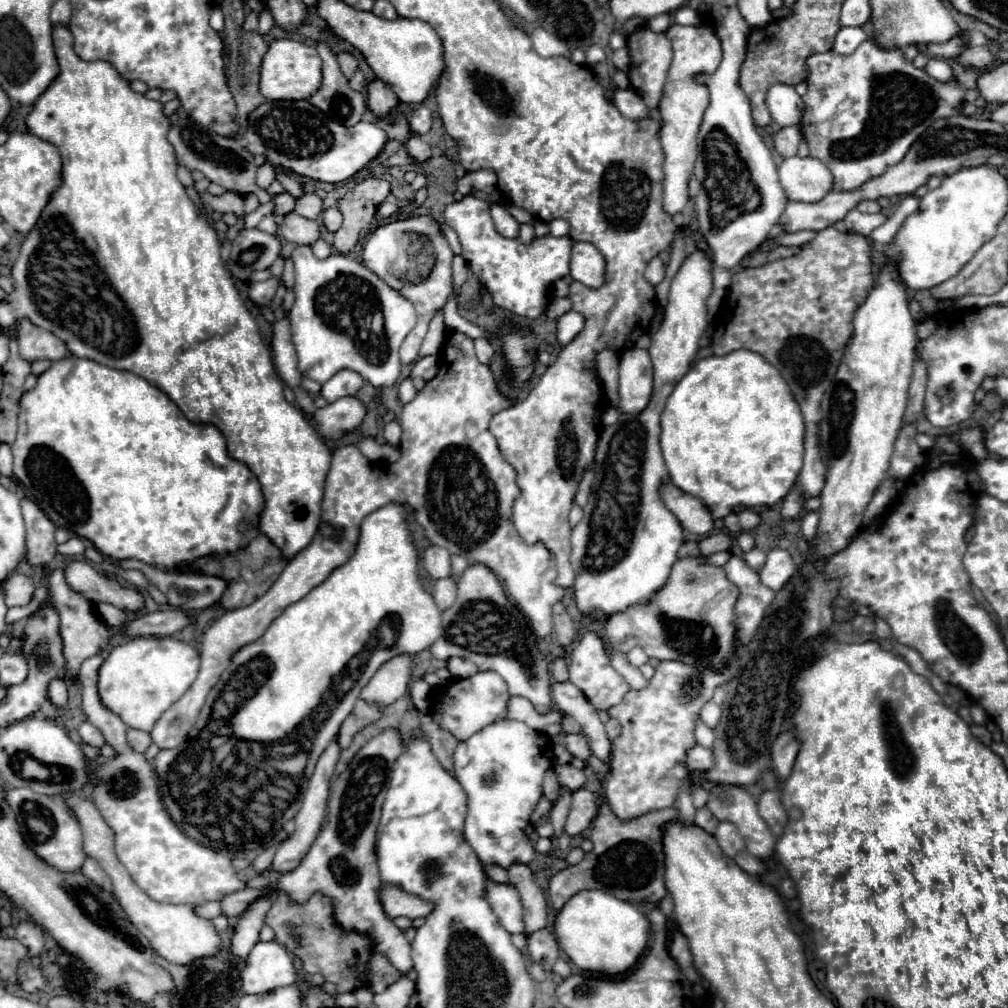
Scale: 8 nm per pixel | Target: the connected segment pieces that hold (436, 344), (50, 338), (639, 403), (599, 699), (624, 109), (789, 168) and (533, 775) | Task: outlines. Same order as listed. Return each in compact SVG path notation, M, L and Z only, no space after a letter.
M438 312L434 316L434 320L430 322L430 330L428 330L428 334L424 338L424 344L420 348L420 358L440 352L440 348L444 344L444 330L446 330L444 328L444 316L442 316L442 312Z
M28 320L20 322L18 346L20 346L20 356L28 362L34 362L38 358L58 362L58 360L70 356L66 344L60 338L56 338L48 330L42 330L42 328L30 324Z
M630 348L620 356L620 408L640 414L652 394L652 362L648 350Z
M586 632L580 638L578 646L572 650L568 658L568 672L570 682L584 692L590 704L620 704L624 694L630 690L626 680L610 666L610 652L606 648L606 642L596 632Z
M616 90L614 104L624 118L632 118L634 122L640 122L640 118L650 118L650 110L634 90Z
M786 158L778 168L780 184L788 200L820 202L832 190L832 172L816 158Z
M516 720L490 724L458 744L454 752L454 776L468 794L464 836L482 864L508 868L514 862L530 864L534 860L536 852L524 828L530 824L530 814L542 798L544 772L552 768L552 762L550 738Z

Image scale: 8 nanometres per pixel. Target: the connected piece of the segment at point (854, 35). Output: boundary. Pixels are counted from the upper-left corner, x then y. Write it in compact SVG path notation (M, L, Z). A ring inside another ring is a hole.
M840 28L832 50L838 54L852 54L864 40L866 40L866 34L862 28Z

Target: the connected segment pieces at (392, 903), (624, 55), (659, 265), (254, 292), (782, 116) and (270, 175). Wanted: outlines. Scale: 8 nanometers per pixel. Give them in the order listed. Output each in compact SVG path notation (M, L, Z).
M388 886L380 892L380 900L384 904L384 910L390 918L396 916L408 916L408 918L420 918L420 916L428 916L434 910L434 902L416 898L414 894L408 894L404 890L400 890L398 886Z
M622 48L622 50L614 50L612 54L612 64L622 70L622 72L628 72L628 50Z
M652 258L646 266L646 272L644 272L644 278L650 282L650 284L660 284L662 278L664 278L664 262L660 258Z
M270 278L264 282L252 282L248 288L250 288L248 292L250 302L254 302L256 306L270 306L276 294L276 288L278 288L278 278Z
M772 84L766 92L766 106L778 126L796 126L802 120L802 98L790 84Z
M266 162L266 164L262 164L262 166L258 168L258 184L260 184L262 188L268 188L272 182L274 182L274 168Z

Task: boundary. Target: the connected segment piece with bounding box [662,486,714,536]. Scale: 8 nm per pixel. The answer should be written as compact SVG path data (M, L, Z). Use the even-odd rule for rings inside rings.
M664 486L662 500L668 510L680 520L684 530L698 536L710 534L714 530L714 518L704 502L700 502L700 498L684 494L678 486Z

